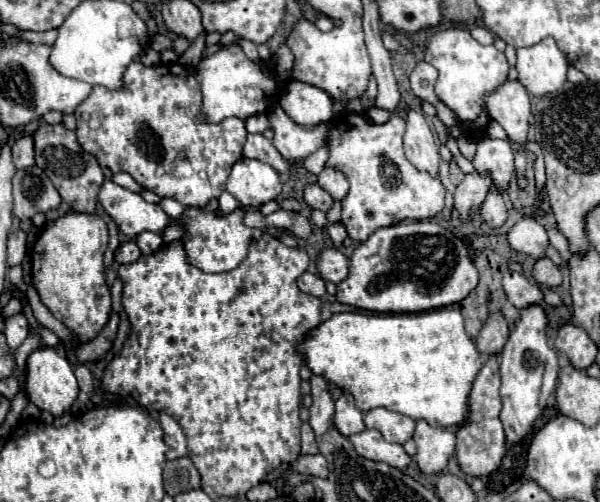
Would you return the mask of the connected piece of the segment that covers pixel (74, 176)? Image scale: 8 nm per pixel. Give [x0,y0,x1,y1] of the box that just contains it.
[32,123,120,267]

